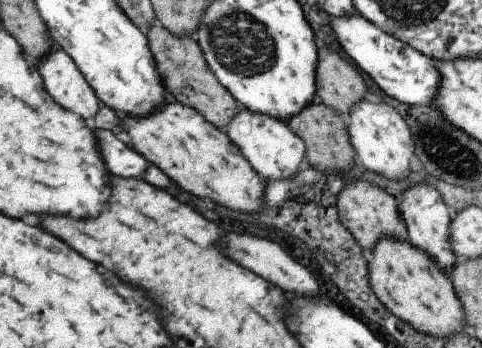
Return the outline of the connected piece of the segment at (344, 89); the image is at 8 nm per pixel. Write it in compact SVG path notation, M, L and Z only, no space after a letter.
M322 45L318 54L316 100L333 108L337 113L350 114L369 91L362 75L350 62L340 58L337 53L324 50Z

